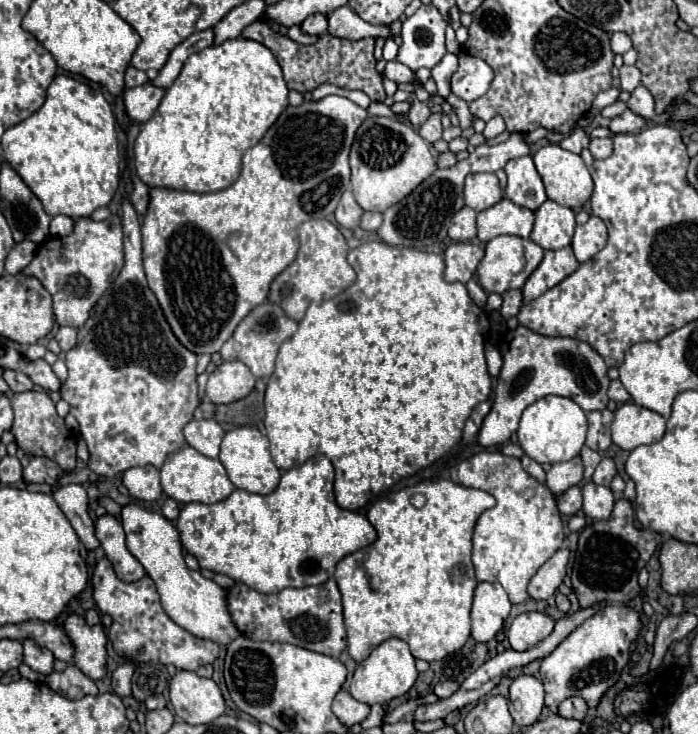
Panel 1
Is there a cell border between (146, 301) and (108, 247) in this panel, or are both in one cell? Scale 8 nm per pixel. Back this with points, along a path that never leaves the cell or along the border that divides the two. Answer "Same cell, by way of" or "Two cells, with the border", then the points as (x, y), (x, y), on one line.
Two cells, with the border (77, 328), (82, 327), (86, 323), (94, 305), (104, 294), (104, 291), (114, 282), (114, 279), (120, 274), (124, 266), (123, 225), (119, 213)

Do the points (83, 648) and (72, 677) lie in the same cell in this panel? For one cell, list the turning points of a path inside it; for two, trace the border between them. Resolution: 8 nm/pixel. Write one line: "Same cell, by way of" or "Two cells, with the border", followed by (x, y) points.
Two cells, with the border (72, 661), (84, 675), (87, 675), (96, 682)

